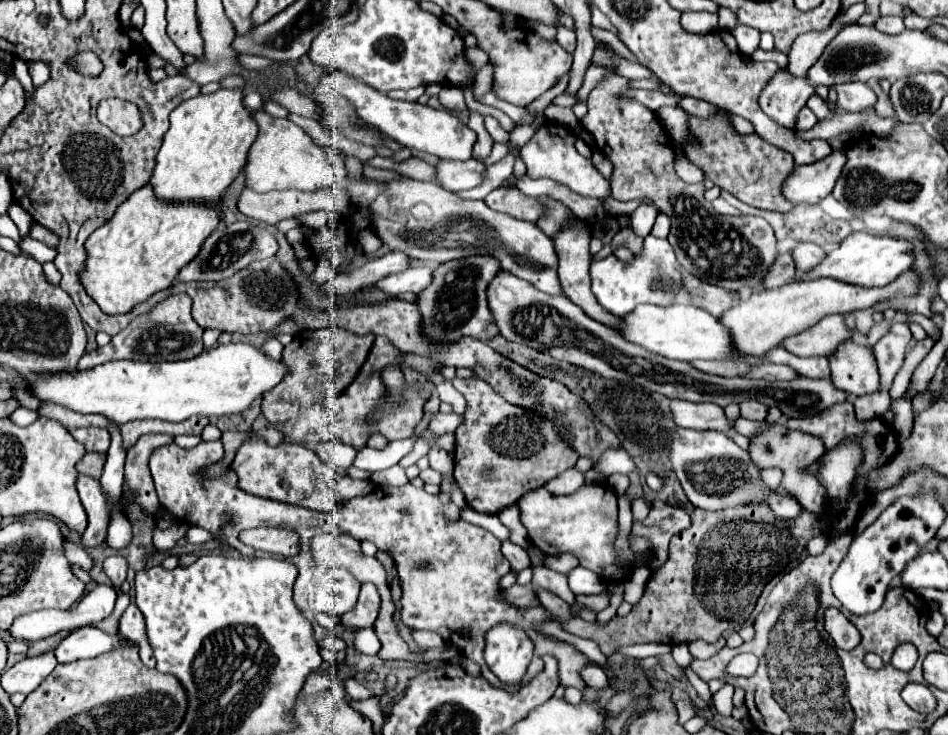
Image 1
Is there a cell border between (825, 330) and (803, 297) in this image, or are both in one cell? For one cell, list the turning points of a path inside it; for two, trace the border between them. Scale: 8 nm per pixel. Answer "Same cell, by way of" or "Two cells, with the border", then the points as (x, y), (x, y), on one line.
Two cells, with the border (780, 346), (784, 339), (800, 334), (802, 331), (807, 331), (810, 327), (816, 326), (816, 323), (819, 323), (824, 317), (835, 314), (844, 316)

